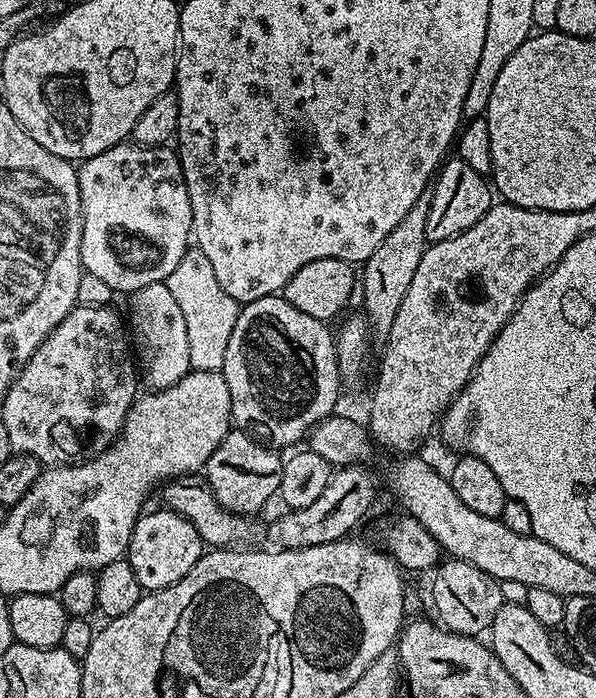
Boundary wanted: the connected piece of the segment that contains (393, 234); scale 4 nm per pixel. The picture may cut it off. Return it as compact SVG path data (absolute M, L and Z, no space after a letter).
M431 191L422 194L414 206L410 206L410 214L386 234L382 246L370 254L370 258L362 265L362 292L364 288L364 308L368 327L373 337L386 338L390 334L390 326L394 326L394 314L398 314L398 306L402 306L402 298L406 298L406 290L410 290L410 282L418 270L418 262L422 262L422 254L430 243L426 234L426 218L430 214Z

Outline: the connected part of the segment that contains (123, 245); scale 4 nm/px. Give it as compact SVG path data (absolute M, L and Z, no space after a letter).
M125 142L79 165L84 271L102 278L113 293L130 294L142 286L165 283L168 276L174 274L174 266L178 266L188 253L192 236L192 203L179 155L170 149L168 146L151 148L145 144Z

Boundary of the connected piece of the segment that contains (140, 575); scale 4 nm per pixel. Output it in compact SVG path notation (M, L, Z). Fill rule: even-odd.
M171 510L164 512L145 511L140 521L134 526L134 534L130 538L130 546L126 559L134 570L134 578L138 578L141 589L156 592L166 586L174 586L199 562L206 551L206 545L194 530L194 522Z

